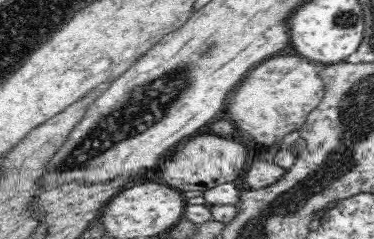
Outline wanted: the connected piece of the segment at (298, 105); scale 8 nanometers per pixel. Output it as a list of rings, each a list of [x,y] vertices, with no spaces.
[[[298,55],[274,57],[258,65],[228,97],[228,113],[232,115],[234,125],[246,131],[259,144],[278,144],[288,133],[299,131],[304,125],[308,113],[318,107],[324,95],[322,79],[318,77],[316,65]]]

